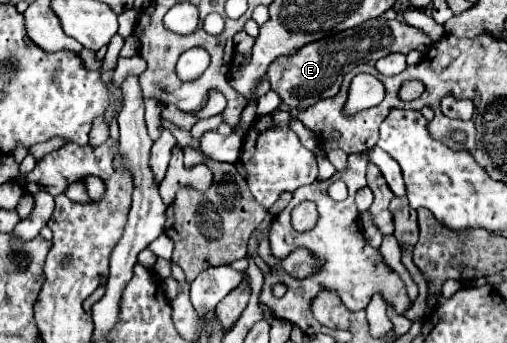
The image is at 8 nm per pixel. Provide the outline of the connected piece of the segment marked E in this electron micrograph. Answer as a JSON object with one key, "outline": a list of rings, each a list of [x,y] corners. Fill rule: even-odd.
{"outline":[[[379,16],[375,20],[365,22],[363,26],[349,28],[341,34],[323,38],[319,42],[311,42],[299,48],[293,56],[277,58],[267,72],[267,78],[271,82],[271,88],[281,96],[283,104],[287,104],[291,110],[303,110],[321,98],[335,96],[341,88],[345,74],[357,68],[359,64],[375,62],[393,52],[399,54],[409,54],[411,50],[425,52],[429,50],[429,46],[433,46],[433,40],[423,30],[407,26],[399,18],[387,20],[385,16]]]}

